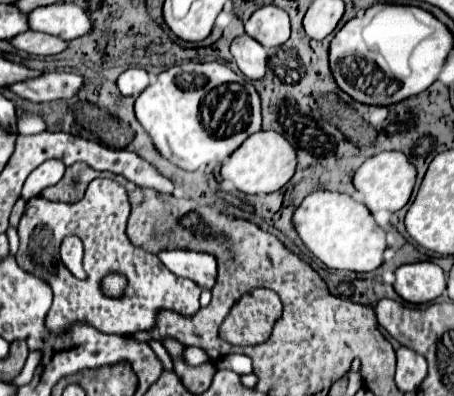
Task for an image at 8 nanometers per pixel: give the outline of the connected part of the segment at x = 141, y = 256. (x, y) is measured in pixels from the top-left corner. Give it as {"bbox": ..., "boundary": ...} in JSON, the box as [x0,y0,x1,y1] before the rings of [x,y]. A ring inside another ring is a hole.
{"bbox":[16,179,202,335],"boundary":[[[94,179],[88,185],[84,199],[76,203],[52,203],[42,197],[34,197],[26,203],[24,215],[18,225],[20,249],[16,263],[46,281],[54,291],[54,303],[46,313],[44,325],[52,335],[68,331],[74,323],[88,323],[96,331],[110,335],[128,335],[148,329],[154,321],[156,303],[162,301],[162,309],[174,309],[182,315],[192,315],[200,309],[202,289],[188,281],[172,275],[156,255],[134,247],[124,235],[130,203],[126,191],[112,179]],[[66,235],[76,235],[84,243],[84,271],[86,279],[76,279],[60,259],[60,243]],[[110,273],[126,277],[124,297],[108,297],[102,291],[102,281]]]}

